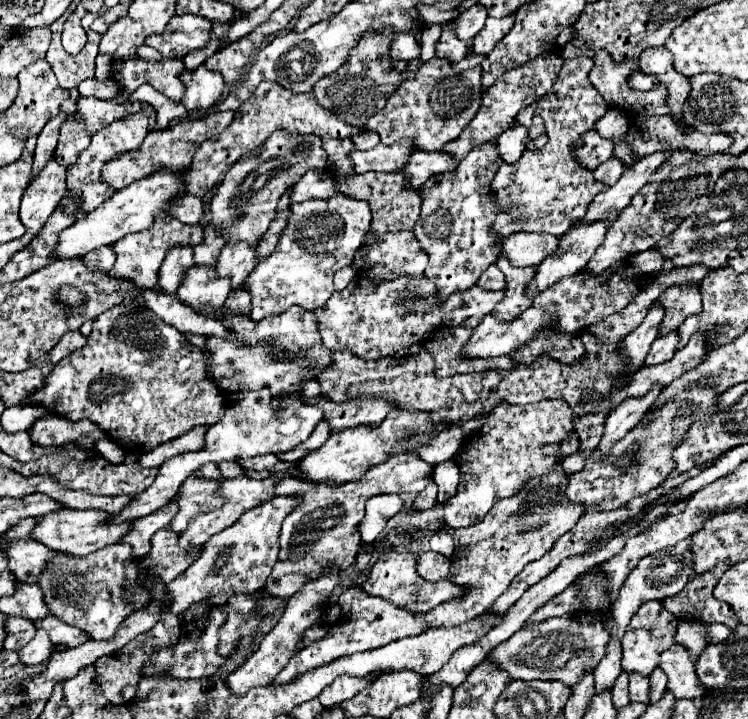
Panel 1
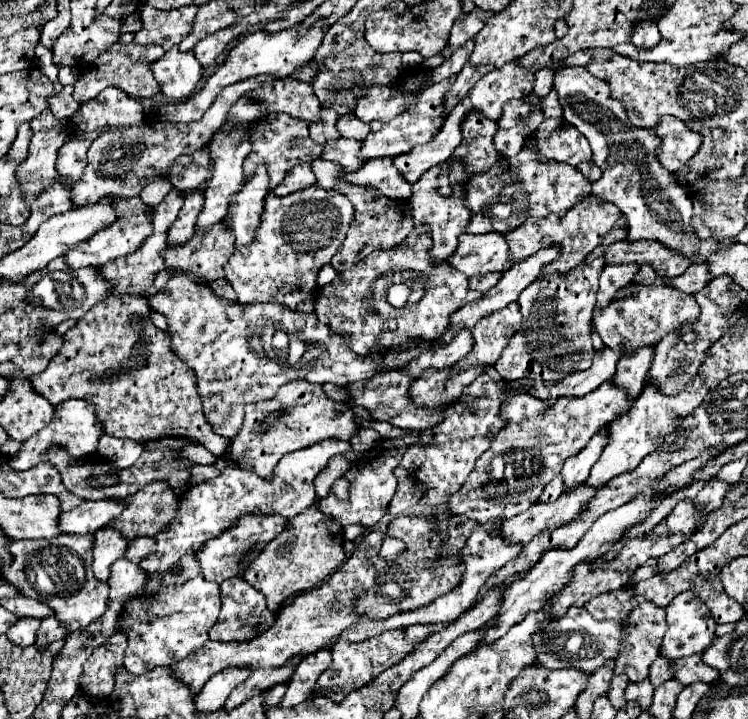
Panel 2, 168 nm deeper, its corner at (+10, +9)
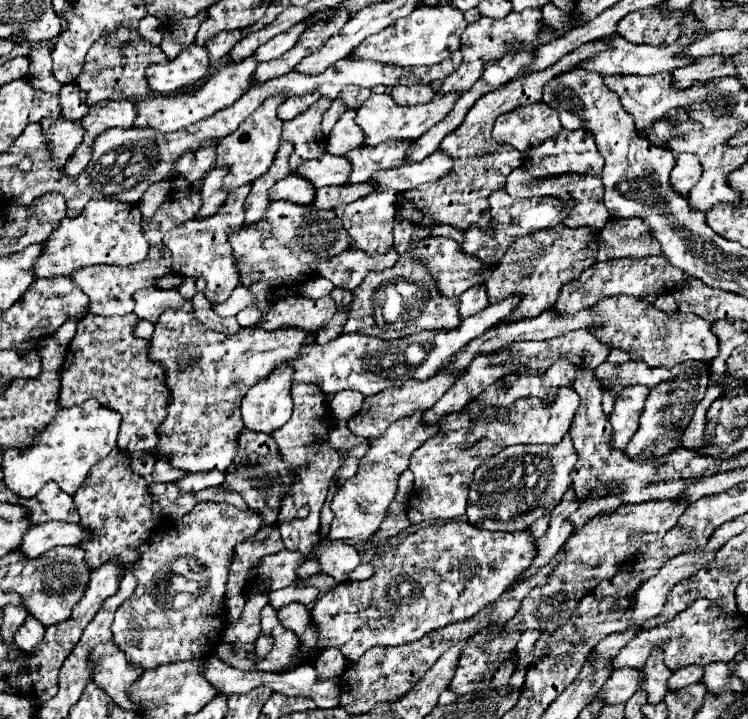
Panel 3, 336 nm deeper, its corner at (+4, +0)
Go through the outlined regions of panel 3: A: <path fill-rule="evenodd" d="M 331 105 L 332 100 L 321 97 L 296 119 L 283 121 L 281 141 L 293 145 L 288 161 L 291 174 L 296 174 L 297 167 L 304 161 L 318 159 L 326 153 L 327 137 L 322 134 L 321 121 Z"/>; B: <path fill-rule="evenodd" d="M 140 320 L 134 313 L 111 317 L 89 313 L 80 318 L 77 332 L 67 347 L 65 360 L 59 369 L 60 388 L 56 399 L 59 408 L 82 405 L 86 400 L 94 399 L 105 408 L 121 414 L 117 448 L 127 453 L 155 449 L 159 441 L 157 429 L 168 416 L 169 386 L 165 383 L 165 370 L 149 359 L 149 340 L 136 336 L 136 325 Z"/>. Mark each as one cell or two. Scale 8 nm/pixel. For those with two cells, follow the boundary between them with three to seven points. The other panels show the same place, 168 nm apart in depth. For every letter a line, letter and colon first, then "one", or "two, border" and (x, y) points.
A: one
B: one

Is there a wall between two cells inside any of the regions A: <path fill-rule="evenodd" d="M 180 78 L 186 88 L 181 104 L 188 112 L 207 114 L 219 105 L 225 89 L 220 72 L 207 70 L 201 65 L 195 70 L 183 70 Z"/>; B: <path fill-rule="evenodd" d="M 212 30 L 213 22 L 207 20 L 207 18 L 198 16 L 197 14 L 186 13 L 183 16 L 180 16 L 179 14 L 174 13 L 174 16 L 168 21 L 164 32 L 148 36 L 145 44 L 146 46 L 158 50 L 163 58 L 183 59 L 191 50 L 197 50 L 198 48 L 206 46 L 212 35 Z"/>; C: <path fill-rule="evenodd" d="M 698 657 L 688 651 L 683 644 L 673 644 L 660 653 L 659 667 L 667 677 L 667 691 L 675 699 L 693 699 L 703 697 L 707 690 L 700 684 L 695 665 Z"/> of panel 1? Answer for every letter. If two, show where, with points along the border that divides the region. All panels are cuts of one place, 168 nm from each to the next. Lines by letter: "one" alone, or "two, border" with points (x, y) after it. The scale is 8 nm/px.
A: one
B: one
C: one

